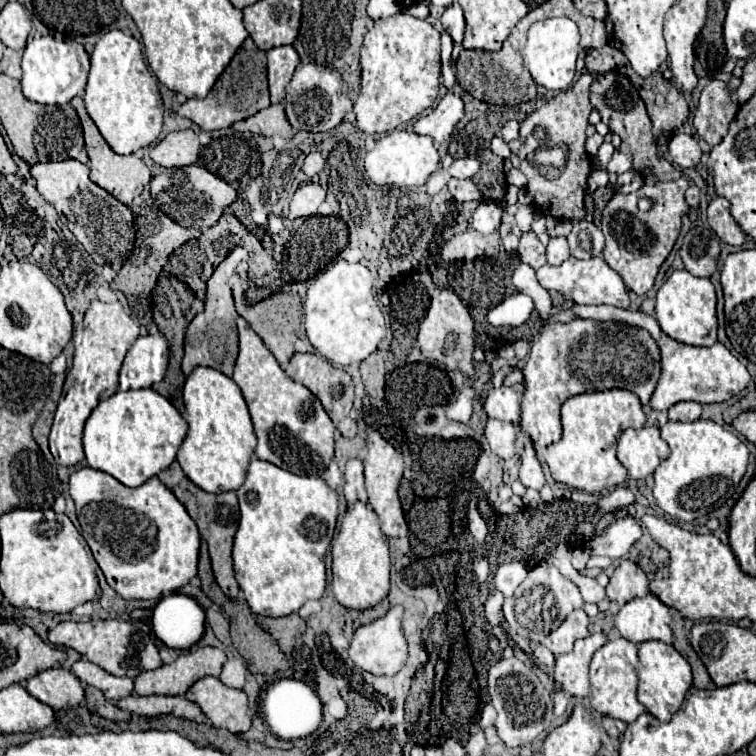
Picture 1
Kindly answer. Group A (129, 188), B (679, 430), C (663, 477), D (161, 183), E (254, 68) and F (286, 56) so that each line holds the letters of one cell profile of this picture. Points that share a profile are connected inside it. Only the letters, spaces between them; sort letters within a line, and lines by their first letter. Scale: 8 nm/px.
A
B C
D
E
F

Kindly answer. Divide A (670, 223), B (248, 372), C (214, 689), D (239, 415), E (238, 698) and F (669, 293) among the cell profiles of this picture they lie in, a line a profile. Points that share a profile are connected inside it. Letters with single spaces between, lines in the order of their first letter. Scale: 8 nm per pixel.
A
B
C E
D
F

